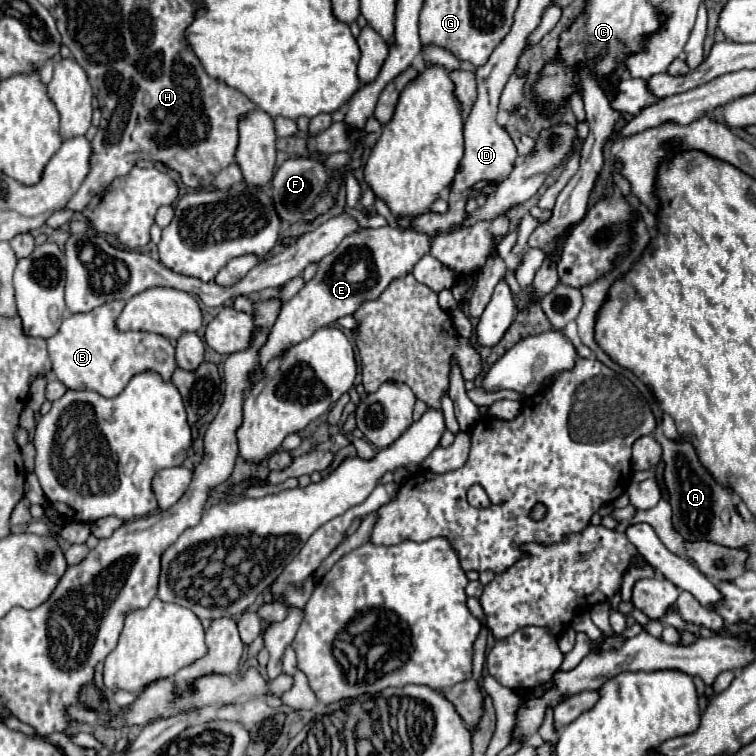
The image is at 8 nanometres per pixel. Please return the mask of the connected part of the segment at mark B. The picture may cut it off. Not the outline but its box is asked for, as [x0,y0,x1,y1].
[48,300,178,398]

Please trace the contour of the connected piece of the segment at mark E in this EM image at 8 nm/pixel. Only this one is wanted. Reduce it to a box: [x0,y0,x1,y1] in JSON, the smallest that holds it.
[260,226,428,370]

